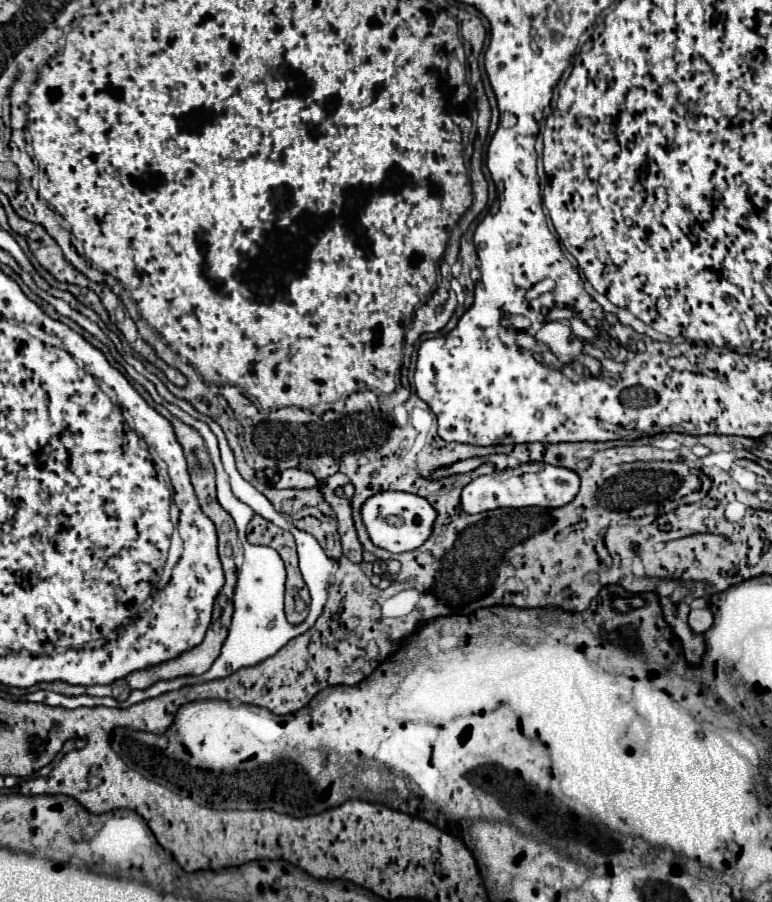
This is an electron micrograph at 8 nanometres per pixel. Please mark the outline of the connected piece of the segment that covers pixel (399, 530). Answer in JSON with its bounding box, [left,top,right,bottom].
[361,490,437,554]

